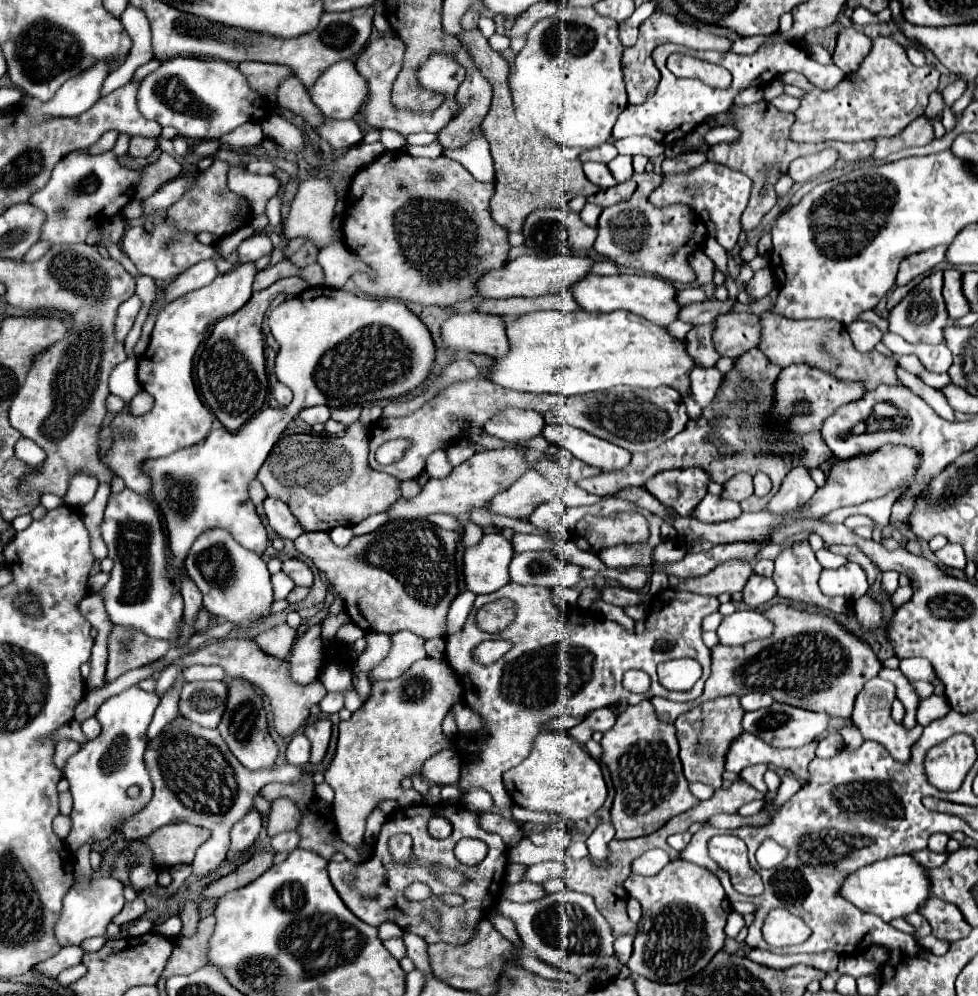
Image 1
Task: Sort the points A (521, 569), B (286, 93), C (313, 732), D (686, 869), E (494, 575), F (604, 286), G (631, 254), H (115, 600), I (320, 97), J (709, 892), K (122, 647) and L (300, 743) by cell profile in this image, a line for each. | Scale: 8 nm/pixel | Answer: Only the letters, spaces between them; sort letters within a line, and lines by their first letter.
A
B
C
D J
E
F
G
H
I
K
L

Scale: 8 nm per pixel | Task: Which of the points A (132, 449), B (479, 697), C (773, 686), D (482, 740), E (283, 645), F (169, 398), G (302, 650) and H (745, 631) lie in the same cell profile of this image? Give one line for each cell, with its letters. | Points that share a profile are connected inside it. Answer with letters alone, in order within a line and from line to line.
A F
B D
C
E
G
H

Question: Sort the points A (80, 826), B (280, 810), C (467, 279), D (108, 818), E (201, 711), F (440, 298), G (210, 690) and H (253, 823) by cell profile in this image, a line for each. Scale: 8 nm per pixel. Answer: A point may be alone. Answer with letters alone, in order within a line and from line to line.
A D
B
C F
E G
H

